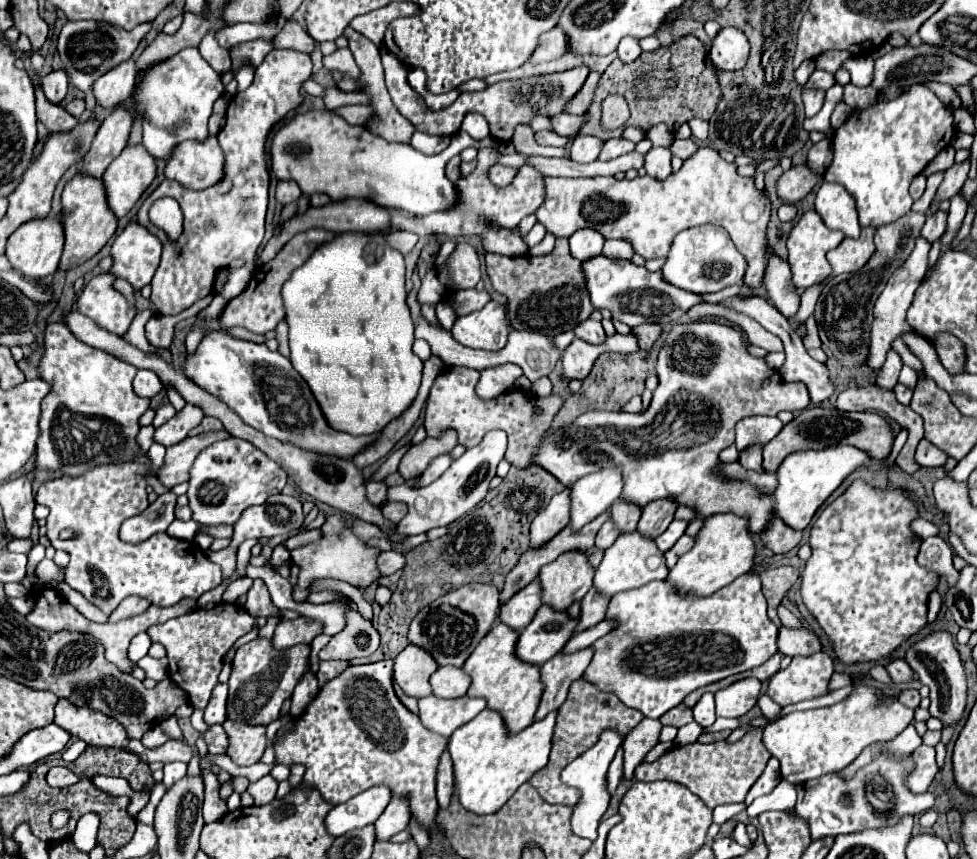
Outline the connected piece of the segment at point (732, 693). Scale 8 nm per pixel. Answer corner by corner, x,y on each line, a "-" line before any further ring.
742,678
730,684
724,690
716,692
716,716
722,718
740,718
746,714
758,700
760,694
760,680
758,678

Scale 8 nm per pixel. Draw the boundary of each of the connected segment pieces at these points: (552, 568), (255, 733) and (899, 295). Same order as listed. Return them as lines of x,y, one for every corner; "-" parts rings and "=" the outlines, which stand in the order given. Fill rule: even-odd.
566,552
554,562
542,566
538,582
542,584
542,604
566,610
592,588
594,568
582,552
=
226,720
224,730
228,734
228,750
226,754
232,758
238,766
250,766
256,764
266,748
266,728
264,726
246,726
240,722
=
918,236
916,246
914,246
914,252
912,252
912,254
908,256
908,260
894,272
894,276
890,276
886,288
882,290
882,294
880,294
878,300
876,300
876,306
874,306
876,320
872,322
872,344
870,344
870,356
868,356
868,368
872,368
872,370
882,368
882,364
884,364
884,360
886,360
886,352
890,350
890,342
892,342
894,338
898,338
898,334
902,334
902,332
912,332
910,326
906,324
904,316
906,316
906,310
910,308
914,290
918,288
920,280
926,276
930,246
932,246
932,244
930,244
926,238

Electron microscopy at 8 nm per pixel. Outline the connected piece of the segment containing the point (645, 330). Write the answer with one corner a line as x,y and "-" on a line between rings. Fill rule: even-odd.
644,324
644,326
636,326
632,332
640,334
640,348
642,350
652,350
654,342
659,339
662,333
662,326
660,324

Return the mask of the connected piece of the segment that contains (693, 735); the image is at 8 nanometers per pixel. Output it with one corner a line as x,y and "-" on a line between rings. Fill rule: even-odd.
690,722
690,724
686,724
686,726
682,726
682,728
678,730
678,736
676,736
674,744
684,746
684,744
690,744
690,742
696,742
696,738
698,738
702,732
704,732
704,728
702,728
698,722

